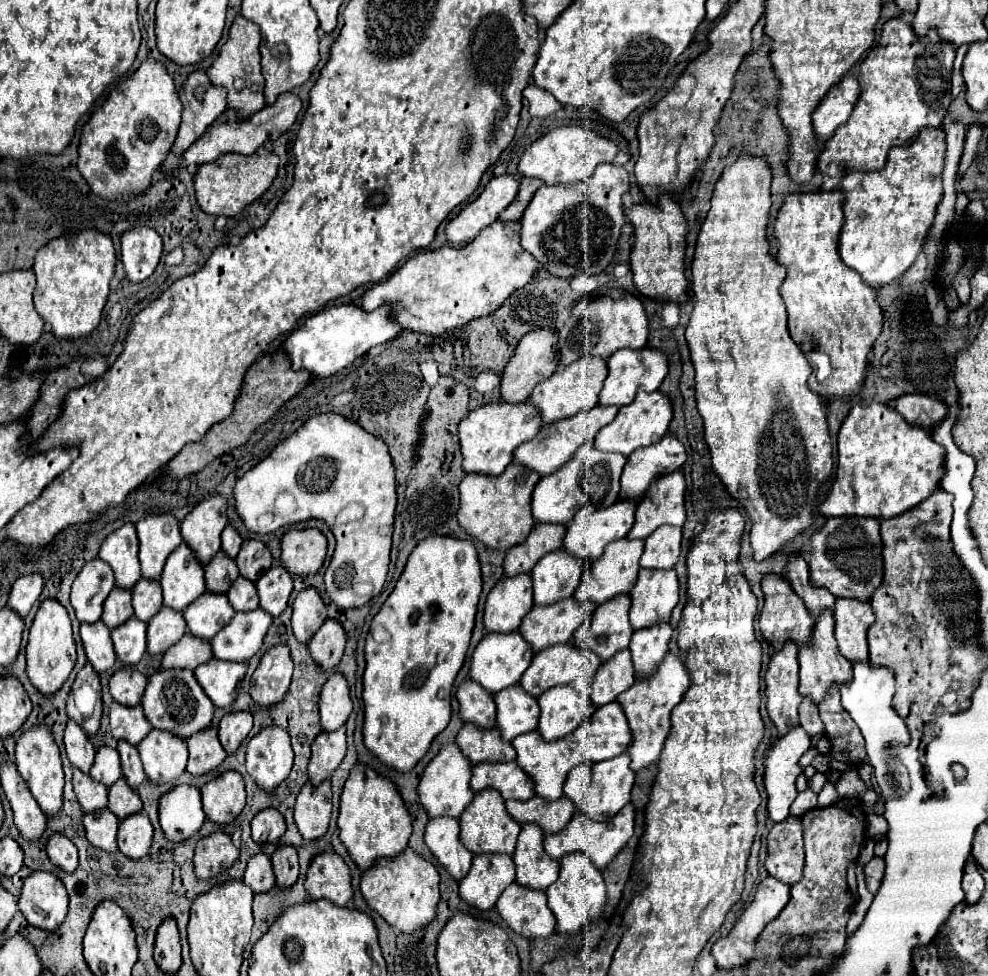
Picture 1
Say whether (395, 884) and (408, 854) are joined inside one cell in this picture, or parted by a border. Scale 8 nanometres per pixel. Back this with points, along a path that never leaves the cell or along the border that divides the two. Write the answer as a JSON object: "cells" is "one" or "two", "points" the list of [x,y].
{"cells":"one","points":[[398,881]]}

